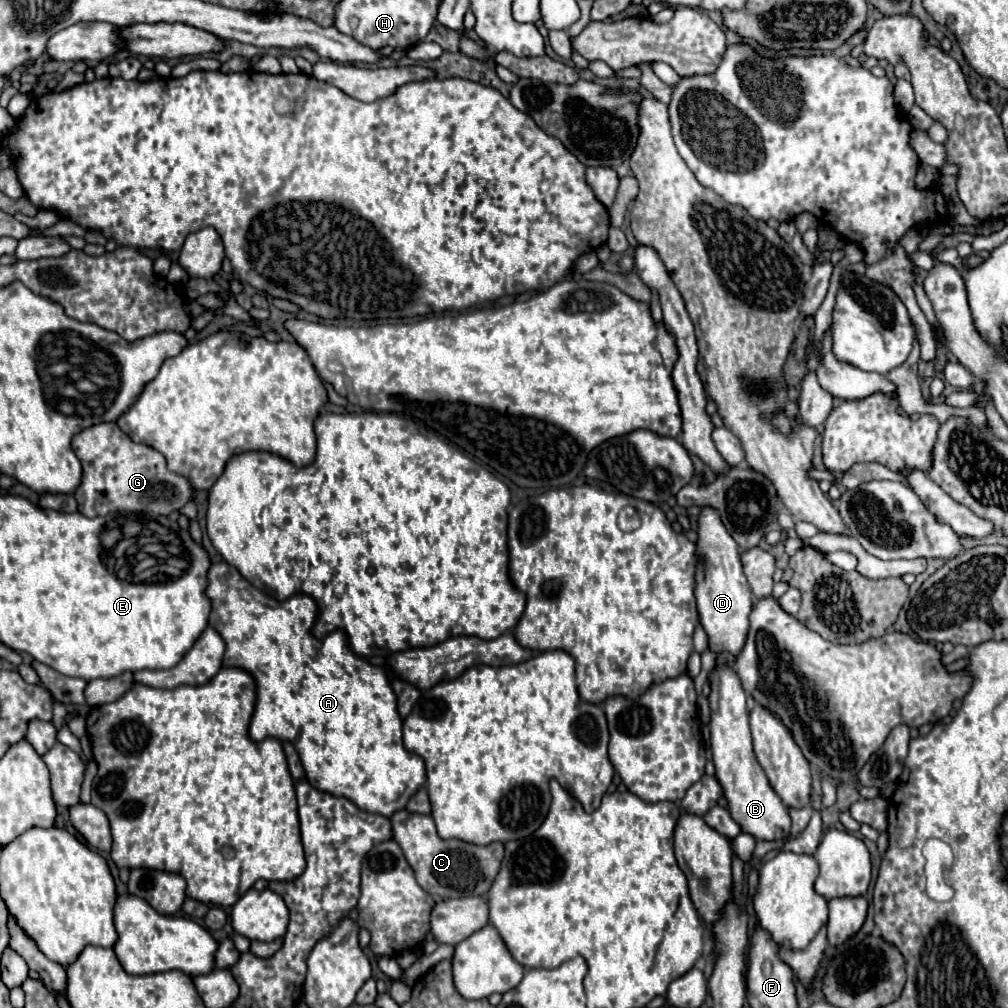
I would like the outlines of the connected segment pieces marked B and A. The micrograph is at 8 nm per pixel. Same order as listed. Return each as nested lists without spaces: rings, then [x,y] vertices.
[[[716,667],[710,675],[710,685],[712,691],[708,699],[712,709],[712,757],[716,767],[716,779],[722,785],[724,797],[728,801],[728,811],[732,819],[742,827],[742,833],[748,833],[758,841],[784,841],[790,837],[792,821],[788,809],[782,805],[756,761],[748,723],[750,715],[746,709],[746,693],[742,689],[742,683],[734,669]]]
[[[212,563],[208,569],[206,597],[212,601],[208,625],[216,629],[226,643],[224,667],[238,667],[248,671],[256,681],[254,725],[250,723],[250,737],[262,741],[266,735],[290,741],[304,765],[306,779],[312,787],[336,797],[346,797],[362,811],[390,817],[394,811],[406,807],[408,799],[426,783],[424,759],[410,753],[402,745],[402,719],[396,711],[396,695],[390,687],[388,673],[360,659],[344,639],[342,631],[328,634],[322,641],[314,639],[310,629],[314,621],[316,601],[310,595],[296,593],[286,601],[276,601],[252,587],[228,563]]]

